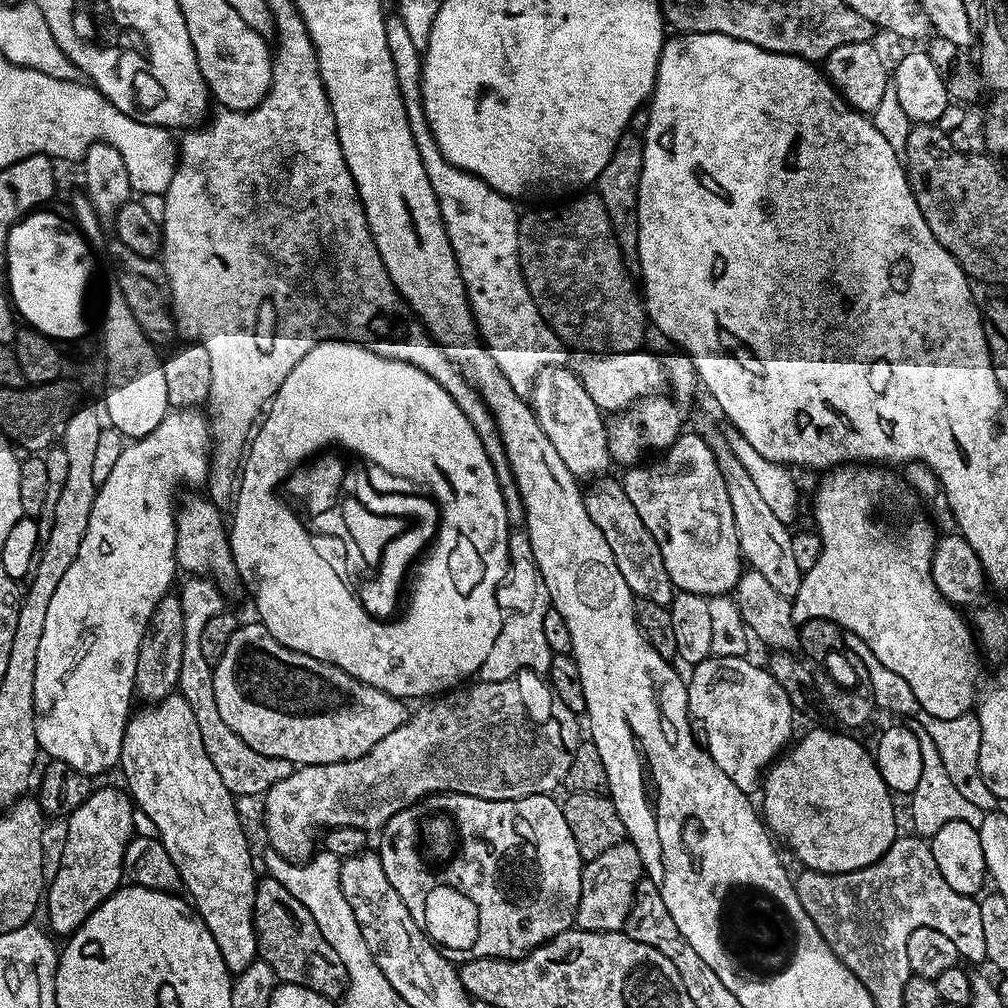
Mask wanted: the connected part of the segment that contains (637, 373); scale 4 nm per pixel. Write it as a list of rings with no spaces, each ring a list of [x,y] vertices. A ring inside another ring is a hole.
[[[637,350],[634,352],[597,352],[573,351],[570,356],[570,369],[581,380],[594,403],[604,414],[623,412],[632,404],[655,396],[665,387],[666,373],[661,359],[652,352]]]

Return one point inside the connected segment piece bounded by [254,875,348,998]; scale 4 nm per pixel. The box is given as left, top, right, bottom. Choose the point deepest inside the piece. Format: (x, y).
(287, 938)

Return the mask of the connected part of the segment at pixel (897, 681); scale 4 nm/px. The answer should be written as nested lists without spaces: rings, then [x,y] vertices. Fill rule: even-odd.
[[[851,634],[845,635],[844,648],[852,651],[860,659],[860,664],[864,667],[865,674],[868,675],[866,684],[870,689],[875,707],[893,712],[896,718],[909,716],[909,721],[922,725],[926,734],[930,734],[934,746],[938,746],[938,754],[942,754],[942,766],[946,766],[946,774],[950,774],[950,782],[954,782],[954,786],[959,792],[968,801],[974,802],[974,806],[978,806],[978,810],[982,810],[984,813],[997,811],[997,798],[990,790],[990,786],[986,786],[980,773],[982,734],[980,733],[979,715],[965,714],[955,716],[953,720],[934,718],[929,712],[922,710],[918,698],[914,698],[914,694],[910,690],[910,685],[902,678],[898,678],[898,674],[894,674],[894,670],[886,670],[886,666],[882,666],[882,662],[878,662],[878,658],[874,658],[874,650],[870,650],[870,646],[866,646],[866,642],[862,642],[862,638]]]

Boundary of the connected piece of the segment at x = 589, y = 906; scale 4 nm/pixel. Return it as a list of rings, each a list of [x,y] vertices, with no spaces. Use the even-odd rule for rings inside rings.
[[[631,842],[610,846],[598,858],[583,865],[582,890],[578,898],[575,927],[584,932],[619,932],[627,925],[636,888],[645,875],[644,863]]]

